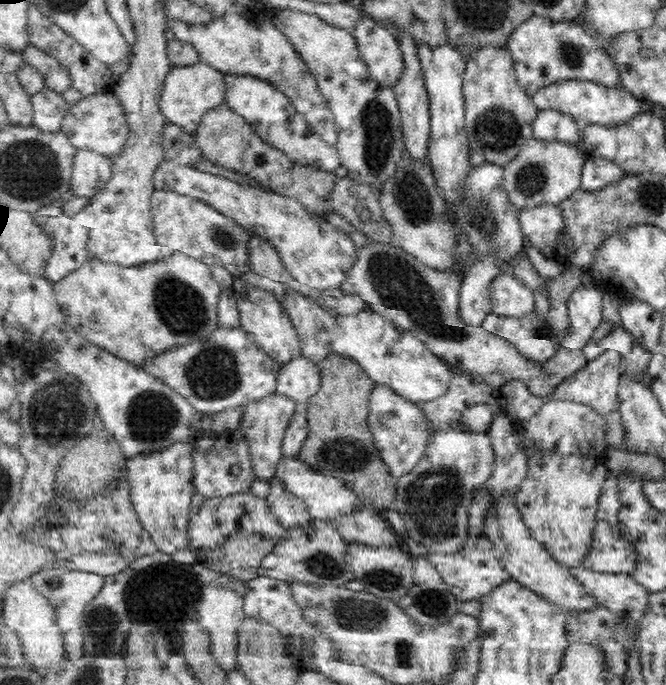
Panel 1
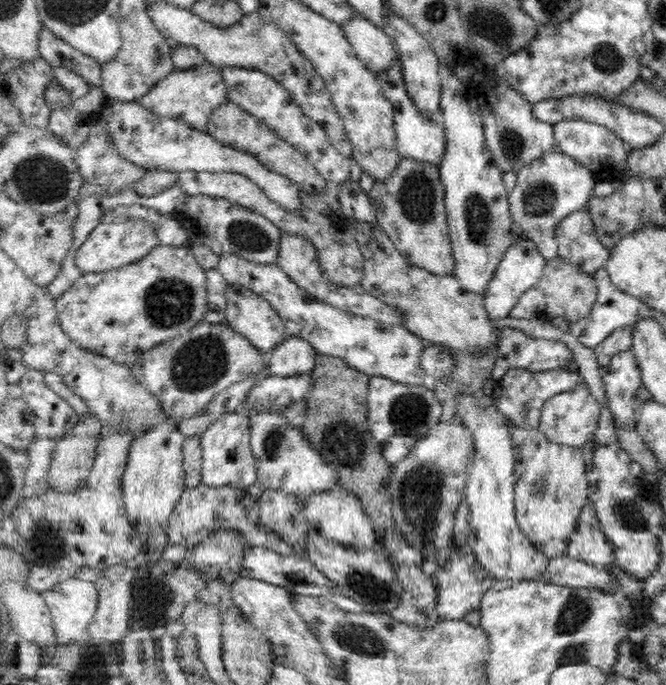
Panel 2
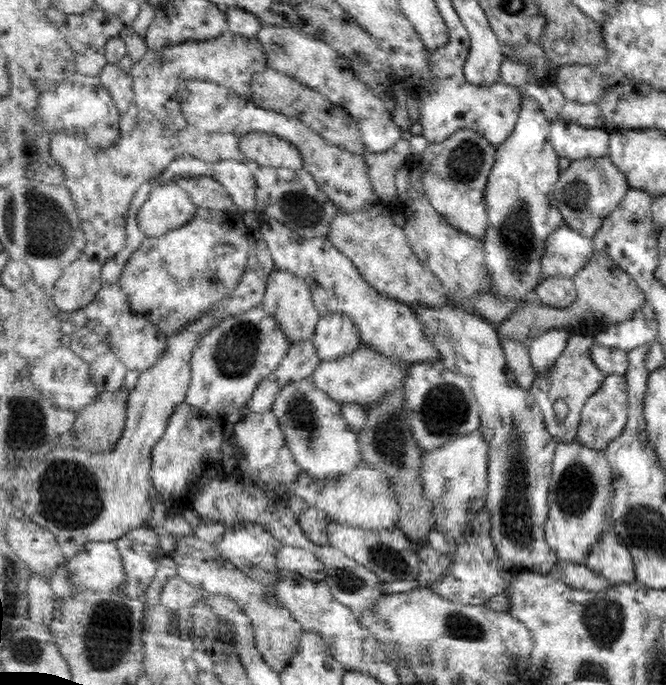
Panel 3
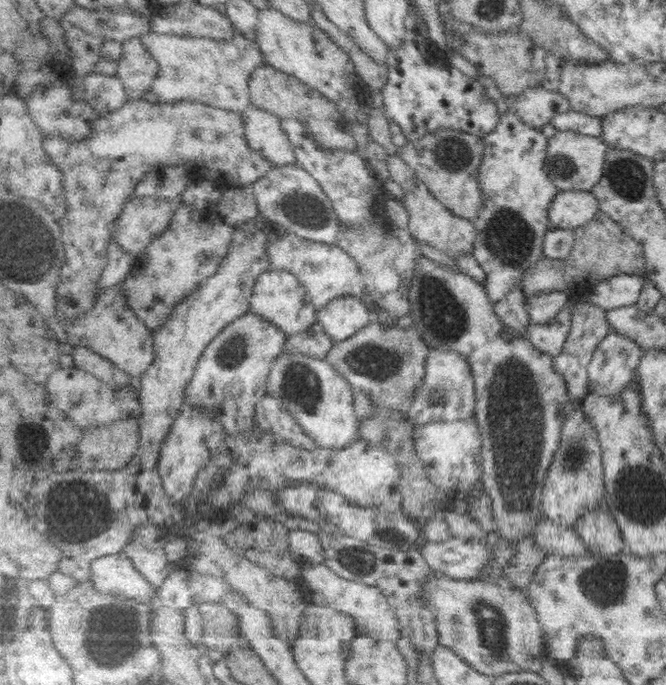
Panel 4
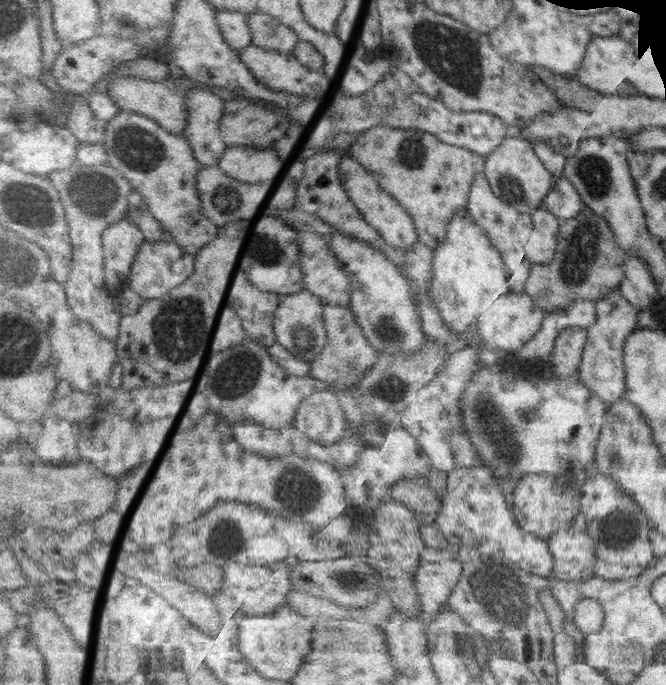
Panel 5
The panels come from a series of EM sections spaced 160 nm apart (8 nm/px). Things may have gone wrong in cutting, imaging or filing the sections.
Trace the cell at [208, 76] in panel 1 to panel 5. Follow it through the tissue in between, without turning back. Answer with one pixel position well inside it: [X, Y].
[152, 99]

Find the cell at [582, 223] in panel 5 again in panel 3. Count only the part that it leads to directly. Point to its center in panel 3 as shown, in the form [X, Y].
[608, 296]

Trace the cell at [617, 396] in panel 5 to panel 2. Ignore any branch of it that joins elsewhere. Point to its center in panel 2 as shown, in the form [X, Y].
[572, 419]

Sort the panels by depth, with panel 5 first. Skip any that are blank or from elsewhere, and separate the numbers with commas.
5, 4, 3, 2, 1

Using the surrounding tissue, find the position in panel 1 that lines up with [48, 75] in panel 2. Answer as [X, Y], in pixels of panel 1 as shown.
[41, 67]

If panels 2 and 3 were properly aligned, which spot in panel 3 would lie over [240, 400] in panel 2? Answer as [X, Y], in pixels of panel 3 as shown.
[272, 394]

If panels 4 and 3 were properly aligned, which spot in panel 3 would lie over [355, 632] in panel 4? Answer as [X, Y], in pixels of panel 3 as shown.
[342, 655]

